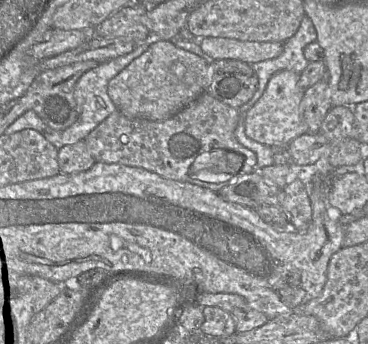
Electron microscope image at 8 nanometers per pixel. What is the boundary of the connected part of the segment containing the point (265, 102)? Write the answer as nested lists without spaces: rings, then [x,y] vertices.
[[[282,70],[270,78],[262,96],[246,113],[244,127],[250,139],[267,146],[282,146],[308,132],[300,116],[300,102],[305,90],[300,87],[299,77],[299,73]]]

